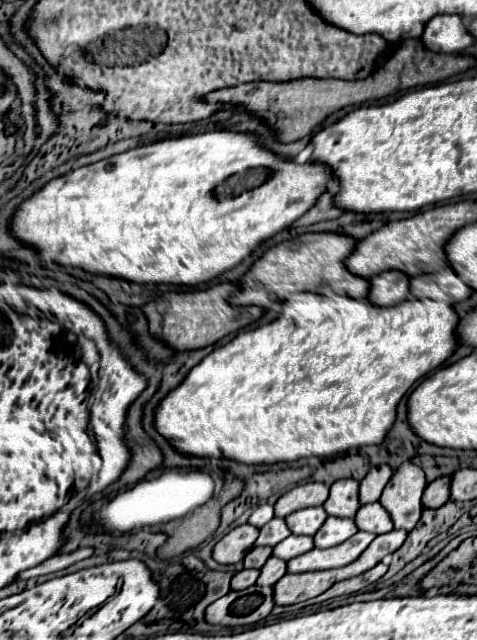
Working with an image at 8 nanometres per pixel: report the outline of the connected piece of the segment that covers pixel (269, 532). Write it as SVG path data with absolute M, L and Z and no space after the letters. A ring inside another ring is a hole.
M272 518L264 528L260 528L260 536L256 540L256 546L274 546L282 542L286 536L290 536L290 530L282 518Z

